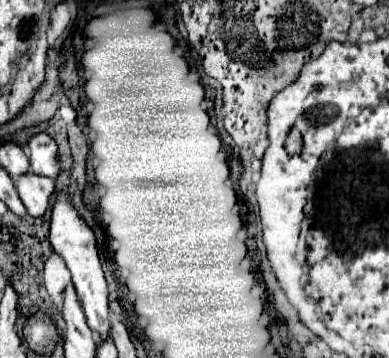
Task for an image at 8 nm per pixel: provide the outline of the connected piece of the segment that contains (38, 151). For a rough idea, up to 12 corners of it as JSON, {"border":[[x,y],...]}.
{"border":[[47,134],[29,140],[31,170],[39,176],[61,174],[57,142]]}

